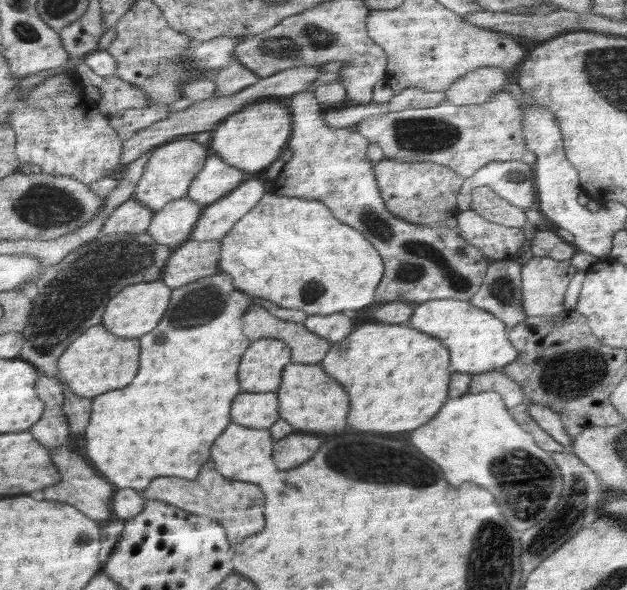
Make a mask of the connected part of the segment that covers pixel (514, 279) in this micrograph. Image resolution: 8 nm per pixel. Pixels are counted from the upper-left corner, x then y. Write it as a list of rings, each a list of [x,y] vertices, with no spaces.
[[[513,260],[490,261],[484,275],[482,285],[476,290],[476,294],[469,301],[474,307],[492,313],[500,319],[508,328],[518,323],[523,323],[527,316],[522,309],[522,288],[521,288],[521,265]]]

